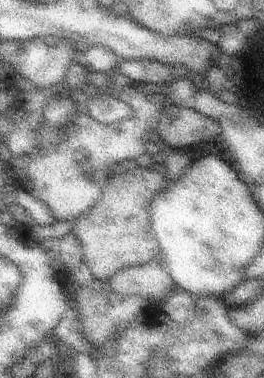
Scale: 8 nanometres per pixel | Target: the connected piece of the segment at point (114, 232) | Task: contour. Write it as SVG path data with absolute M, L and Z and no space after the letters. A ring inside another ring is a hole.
M129 166L127 172L111 174L99 204L91 206L89 212L81 214L75 220L73 234L81 242L83 262L99 284L127 268L143 266L151 262L157 254L161 254L161 246L153 234L149 212L153 198L165 192L167 186L169 180L165 180L159 172Z

